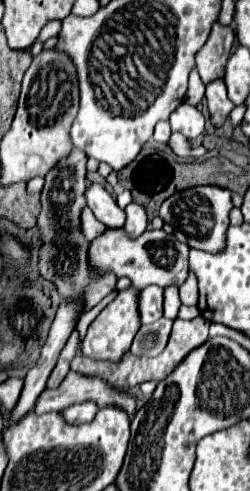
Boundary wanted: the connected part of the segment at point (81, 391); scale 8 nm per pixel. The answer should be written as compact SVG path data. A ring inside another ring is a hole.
M69 371L57 389L45 389L39 395L35 413L63 411L69 405L83 401L95 401L99 407L115 405L117 409L123 409L129 419L133 419L137 411L137 401L127 391L113 389L107 381L101 381L99 377L85 377L81 373Z

